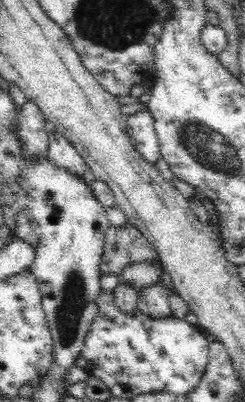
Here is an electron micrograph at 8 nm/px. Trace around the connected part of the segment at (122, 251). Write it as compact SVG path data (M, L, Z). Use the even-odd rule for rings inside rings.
M128 223L122 228L108 227L99 264L101 274L119 275L125 267L136 262L161 264L158 253L134 225Z

